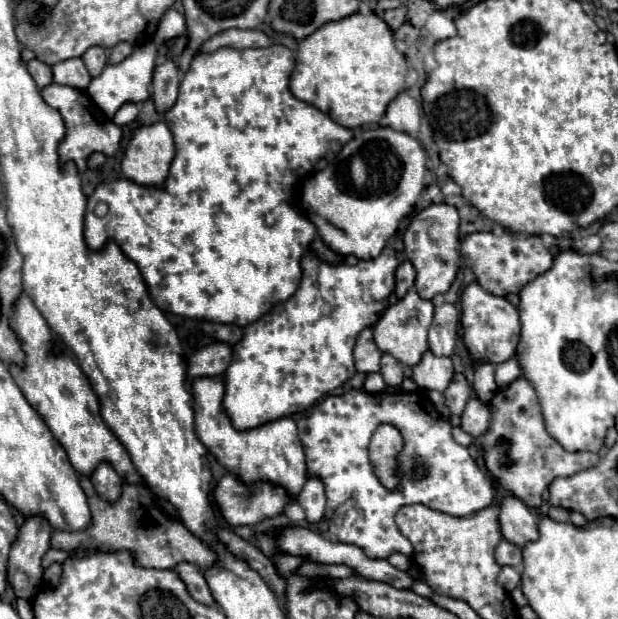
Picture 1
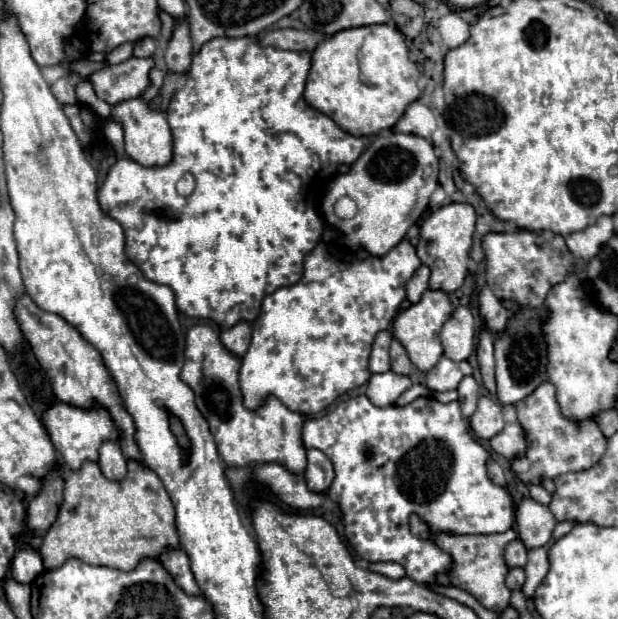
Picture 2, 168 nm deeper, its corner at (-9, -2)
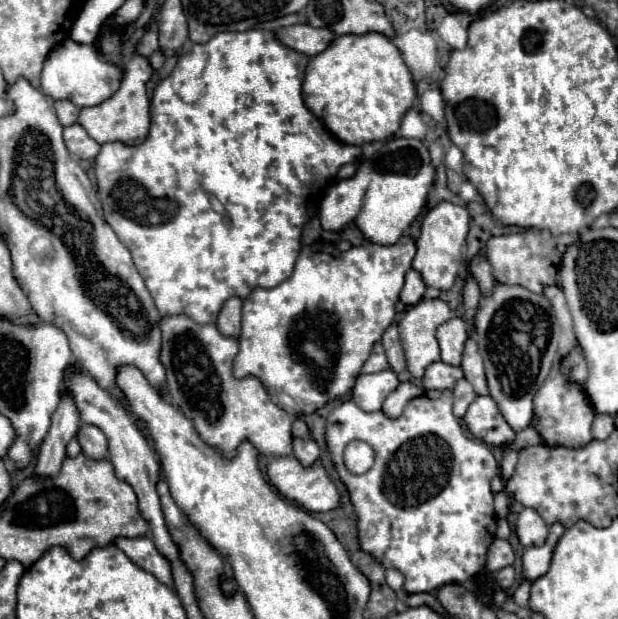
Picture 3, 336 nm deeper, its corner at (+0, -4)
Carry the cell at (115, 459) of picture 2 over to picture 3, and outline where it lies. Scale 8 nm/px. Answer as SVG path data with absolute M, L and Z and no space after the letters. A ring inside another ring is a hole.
M81 423L77 429L77 441L87 457L91 457L91 459L107 457L107 439L99 427Z

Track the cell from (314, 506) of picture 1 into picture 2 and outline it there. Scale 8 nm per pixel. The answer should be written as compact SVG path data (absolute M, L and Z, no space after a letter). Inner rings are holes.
M310 449L304 477L306 477L306 485L310 485L314 493L326 493L334 481L334 469L330 459L322 451Z

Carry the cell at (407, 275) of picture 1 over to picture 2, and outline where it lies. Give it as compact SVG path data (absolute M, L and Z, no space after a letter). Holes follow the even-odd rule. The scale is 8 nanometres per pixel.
M422 265L422 267L414 273L414 277L410 279L410 283L408 283L408 287L406 287L406 291L408 291L408 301L410 301L410 303L418 303L420 295L428 289L428 277L430 277L430 269L428 269L426 265Z

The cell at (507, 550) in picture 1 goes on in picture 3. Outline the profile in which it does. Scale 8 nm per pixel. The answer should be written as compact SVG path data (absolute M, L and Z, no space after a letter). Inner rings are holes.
M495 539L489 547L489 555L487 555L487 565L485 569L495 573L507 565L513 565L515 561L515 553L513 553L513 547L509 545L509 541L503 541L503 539Z

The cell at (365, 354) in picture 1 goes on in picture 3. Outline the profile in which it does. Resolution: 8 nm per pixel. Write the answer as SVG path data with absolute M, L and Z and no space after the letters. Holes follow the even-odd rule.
M377 343L369 355L369 359L365 361L365 365L361 367L363 373L379 373L379 371L385 371L389 369L389 361L385 357L385 351L381 347L381 343Z

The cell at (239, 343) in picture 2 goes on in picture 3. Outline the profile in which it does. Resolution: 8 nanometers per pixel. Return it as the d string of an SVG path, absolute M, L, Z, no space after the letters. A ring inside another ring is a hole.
M229 297L221 311L219 311L219 319L217 319L217 327L223 335L233 335L239 337L241 331L241 299L239 297Z

